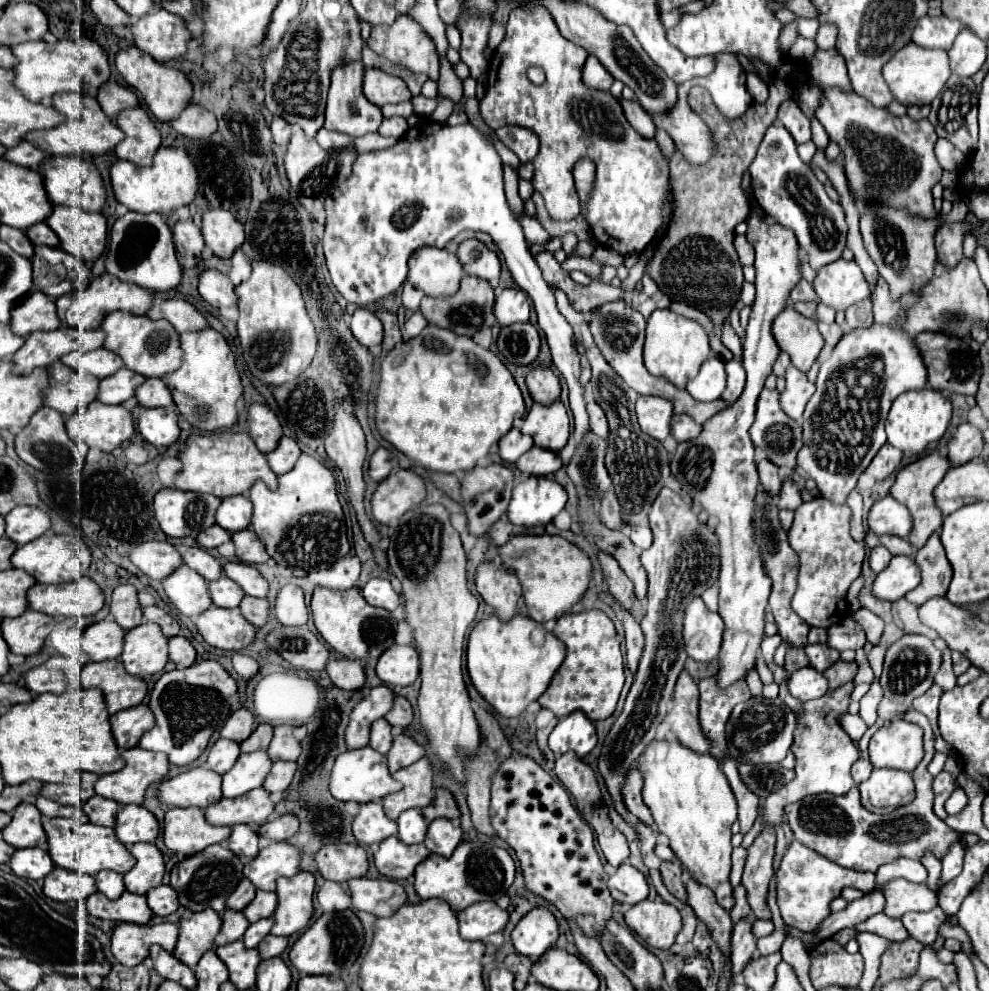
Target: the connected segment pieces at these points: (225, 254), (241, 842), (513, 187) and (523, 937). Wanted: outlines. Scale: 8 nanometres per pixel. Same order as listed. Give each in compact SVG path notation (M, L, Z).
M208 209L202 215L202 237L216 257L228 259L244 243L244 227L230 211Z
M234 825L226 845L234 855L244 859L254 859L258 855L258 835L248 825Z
M504 165L504 187L506 187L508 205L512 205L512 213L514 209L522 209L522 199L518 195L518 173L510 165Z
M544 907L532 909L526 917L520 919L516 929L512 931L514 949L530 957L532 961L544 955L550 947L554 947L556 941L558 941L558 923L554 915Z

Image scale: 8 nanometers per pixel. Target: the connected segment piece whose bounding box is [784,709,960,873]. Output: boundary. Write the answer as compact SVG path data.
M908 709L902 717L904 721L916 723L924 729L924 759L920 765L914 769L912 777L916 783L916 797L912 803L898 807L888 813L872 813L860 803L858 787L850 789L850 793L834 797L830 793L818 793L818 795L808 795L796 803L786 805L786 817L788 825L794 833L794 837L804 843L806 847L814 849L816 853L824 855L826 859L836 863L836 845L838 845L838 863L856 871L870 871L876 873L880 865L886 861L894 861L898 857L910 857L910 859L920 859L926 851L932 851L938 859L946 855L946 849L960 839L960 835L950 829L944 821L940 821L934 811L932 811L932 777L926 771L928 763L934 757L934 733L932 727L926 719L926 715Z

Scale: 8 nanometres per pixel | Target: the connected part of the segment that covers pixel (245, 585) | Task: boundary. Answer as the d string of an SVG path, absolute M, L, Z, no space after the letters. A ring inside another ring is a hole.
M228 561L222 565L222 571L226 577L230 577L232 581L236 581L246 595L252 597L266 597L268 591L268 583L266 579L258 573L256 567L246 565L246 563L238 563L238 561Z

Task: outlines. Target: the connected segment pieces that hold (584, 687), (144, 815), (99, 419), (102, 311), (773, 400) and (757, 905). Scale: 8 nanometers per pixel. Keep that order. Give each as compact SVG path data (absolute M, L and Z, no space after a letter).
M598 609L574 615L566 613L556 621L552 633L566 645L566 659L538 703L550 709L556 717L584 711L592 721L608 719L614 713L624 687L624 669L620 669L624 667L624 661L612 619Z
M124 805L116 815L114 831L118 841L130 847L132 843L154 841L158 835L158 821L142 805Z
M92 401L82 413L78 437L88 445L104 453L112 453L124 441L134 435L134 421L130 411L122 405L104 405Z
M102 273L84 291L64 293L54 303L56 303L58 317L60 317L60 323L62 325L78 327L78 329L98 329L100 323L102 323L102 317L106 317L106 313L112 313L112 311L128 311L132 315L144 315L146 309L150 309L150 301L152 299L154 297L152 297L150 291L146 291L146 289L134 285L134 283L118 281L116 277L110 277L108 273Z
M762 389L760 397L758 397L758 407L756 407L756 421L750 427L750 437L752 437L754 447L764 449L768 455L768 461L774 463L776 467L788 467L788 469L796 467L796 455L804 445L802 425L796 423L794 419L790 419L786 413L782 413L782 409L778 405L778 391Z
M764 825L760 835L748 847L748 857L744 865L742 885L746 887L748 903L758 919L770 921L772 913L766 903L768 881L772 877L772 857L775 854L776 832L772 825Z

